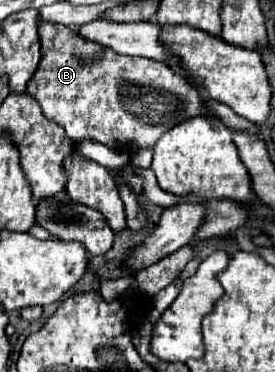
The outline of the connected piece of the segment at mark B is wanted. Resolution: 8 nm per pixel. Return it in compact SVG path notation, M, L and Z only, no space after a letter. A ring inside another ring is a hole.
M43 20L39 36L41 64L29 80L27 94L37 98L43 114L61 124L73 142L93 138L115 152L133 156L143 148L153 148L177 124L195 116L209 116L199 90L185 76L157 60L117 54L111 48L83 40L65 26Z

